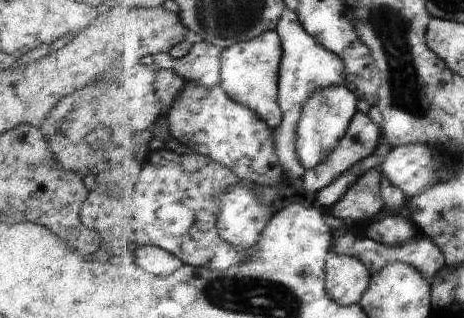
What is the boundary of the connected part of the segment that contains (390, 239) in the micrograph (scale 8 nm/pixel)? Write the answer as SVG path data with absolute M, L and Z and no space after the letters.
M386 216L371 221L367 228L366 236L387 244L387 246L403 246L423 233L415 222L411 222L403 216Z

